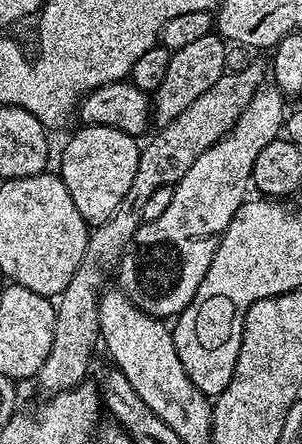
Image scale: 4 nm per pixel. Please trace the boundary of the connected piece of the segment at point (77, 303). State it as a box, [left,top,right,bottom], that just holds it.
[36,66,263,395]

